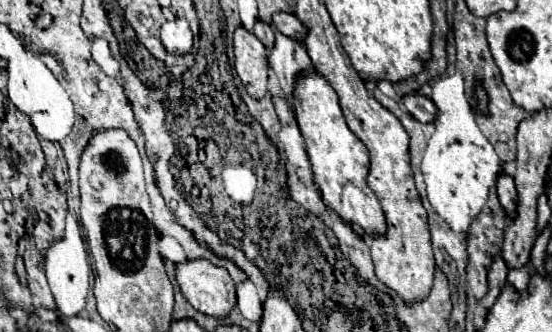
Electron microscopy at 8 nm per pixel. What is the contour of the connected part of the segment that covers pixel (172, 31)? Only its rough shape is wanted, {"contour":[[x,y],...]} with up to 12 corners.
{"contour":[[185,19],[165,21],[161,41],[169,53],[189,53],[193,33]]}

